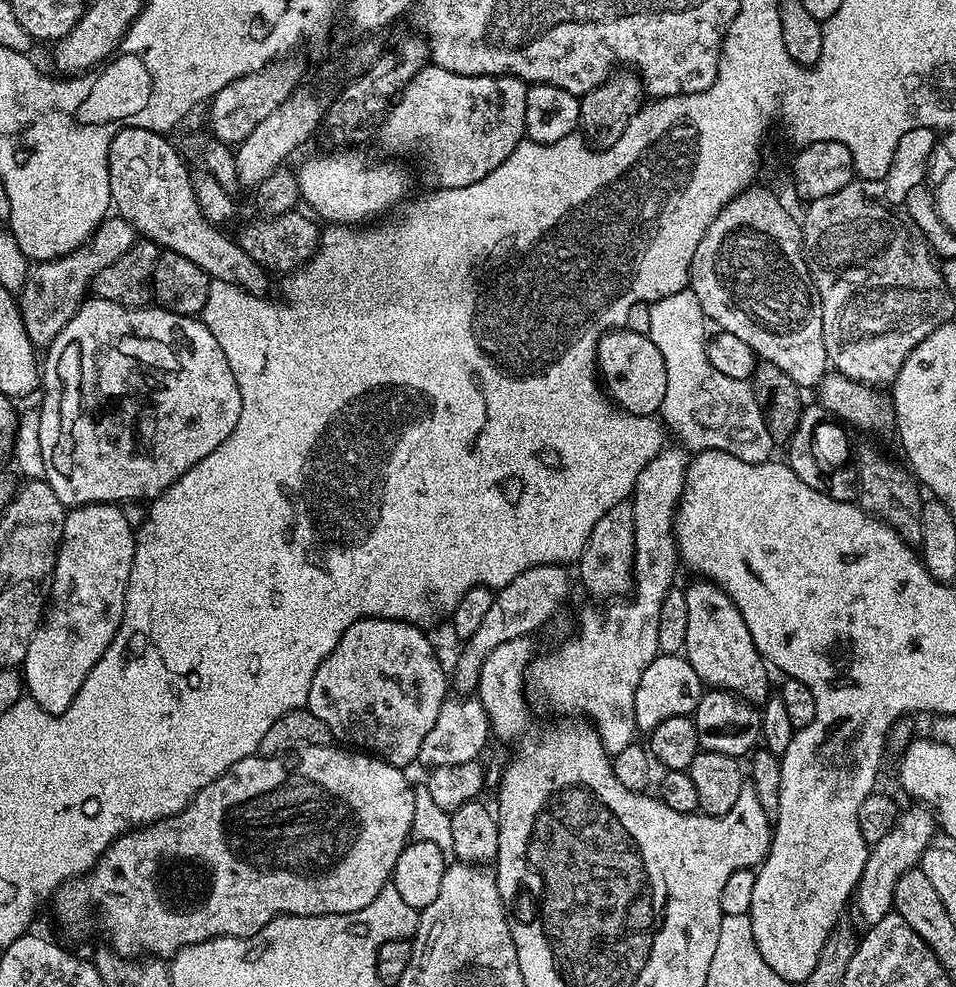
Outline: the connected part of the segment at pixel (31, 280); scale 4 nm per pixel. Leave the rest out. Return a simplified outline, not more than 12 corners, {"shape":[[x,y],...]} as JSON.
{"shape":[[110,216],[88,242],[39,261],[19,289],[27,336],[51,344],[97,272],[135,241]]}

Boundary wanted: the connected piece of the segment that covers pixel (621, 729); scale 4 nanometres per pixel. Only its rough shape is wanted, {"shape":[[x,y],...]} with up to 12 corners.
{"shape":[[666,446],[630,497],[630,595],[588,608],[526,684],[609,757],[637,739],[660,652],[689,453]]}

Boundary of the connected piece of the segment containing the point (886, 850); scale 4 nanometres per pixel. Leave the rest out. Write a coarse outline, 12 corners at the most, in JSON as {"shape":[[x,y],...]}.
{"shape":[[923,806],[871,845],[850,901],[861,929],[893,911],[898,878],[933,843]]}

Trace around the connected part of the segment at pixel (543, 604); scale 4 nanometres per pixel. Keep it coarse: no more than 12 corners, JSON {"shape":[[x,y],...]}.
{"shape":[[534,566],[496,592],[450,672],[480,687],[492,651],[531,637],[568,596],[567,567]]}

